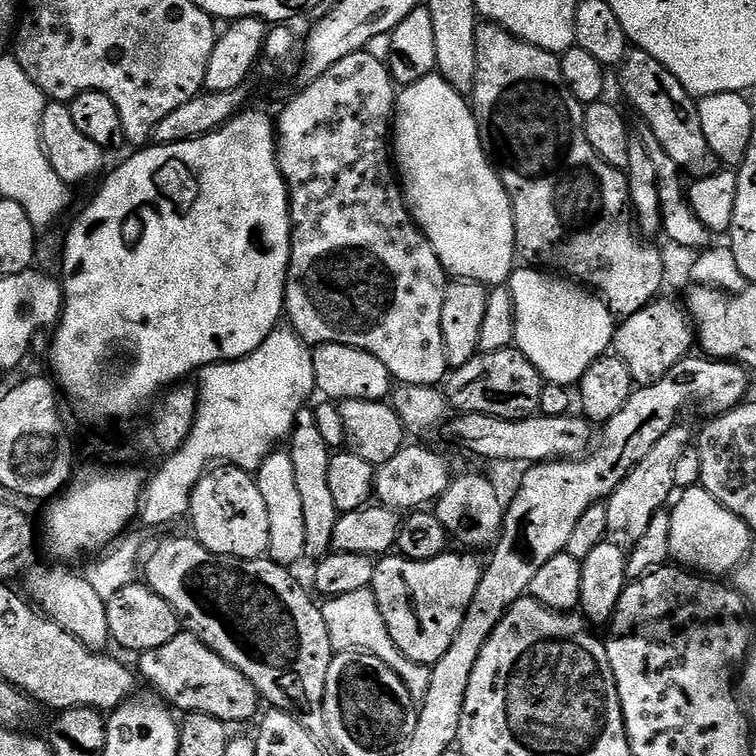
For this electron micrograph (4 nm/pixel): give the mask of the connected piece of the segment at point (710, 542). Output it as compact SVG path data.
M697 486L683 489L675 497L670 511L672 513L670 518L670 556L677 565L683 566L685 569L695 570L709 578L724 578L727 572L728 575L735 573L736 569L743 564L748 553L753 551L753 529L748 528L746 522L742 522L742 518L730 514L730 510L726 510L726 506L722 506L716 501L705 488Z

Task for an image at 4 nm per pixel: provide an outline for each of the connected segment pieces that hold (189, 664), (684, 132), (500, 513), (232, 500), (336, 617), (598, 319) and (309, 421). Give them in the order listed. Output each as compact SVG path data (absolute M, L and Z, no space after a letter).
M180 631L166 646L158 646L149 652L139 653L139 675L149 684L151 691L181 713L201 712L224 721L229 726L244 724L257 719L256 711L262 708L262 701L256 687L242 674L234 670L214 650L210 650L194 634Z
M633 47L625 56L618 72L625 98L636 107L639 119L654 130L655 137L677 163L681 173L688 175L689 172L692 178L714 174L718 170L717 156L702 132L697 101L692 93L684 89L682 82L678 82L678 78L674 78L674 74L670 74L670 70L658 62L658 58L650 58L650 54L637 47Z
M468 472L465 476L457 475L452 483L448 485L439 500L435 501L434 511L438 522L448 531L449 537L461 544L459 547L464 550L476 550L472 548L491 549L500 538L500 532L504 529L504 514L506 511L505 501L500 501L500 492L484 476L479 476L476 472Z
M213 466L194 486L188 507L194 538L206 550L235 560L259 560L270 542L270 514L253 473L231 466Z
M371 588L353 590L350 594L325 599L322 607L326 618L326 630L330 630L330 642L336 652L365 652L386 662L386 666L390 666L390 670L398 674L413 700L419 702L424 699L426 690L430 690L432 669L429 665L406 658L406 654L398 650L394 638L390 638L390 630L386 630L386 618L382 618L382 610L378 610L376 595Z
M531 266L513 269L506 287L511 290L515 308L515 347L540 372L547 383L564 387L577 385L582 374L598 357L605 355L615 336L616 318L594 292L577 281Z
M305 410L298 414L290 437L290 451L294 462L294 482L298 485L298 495L302 497L302 519L306 522L306 553L309 557L323 558L332 549L334 526L342 513L338 506L334 506L334 493L330 490L333 453L318 431L315 411Z

